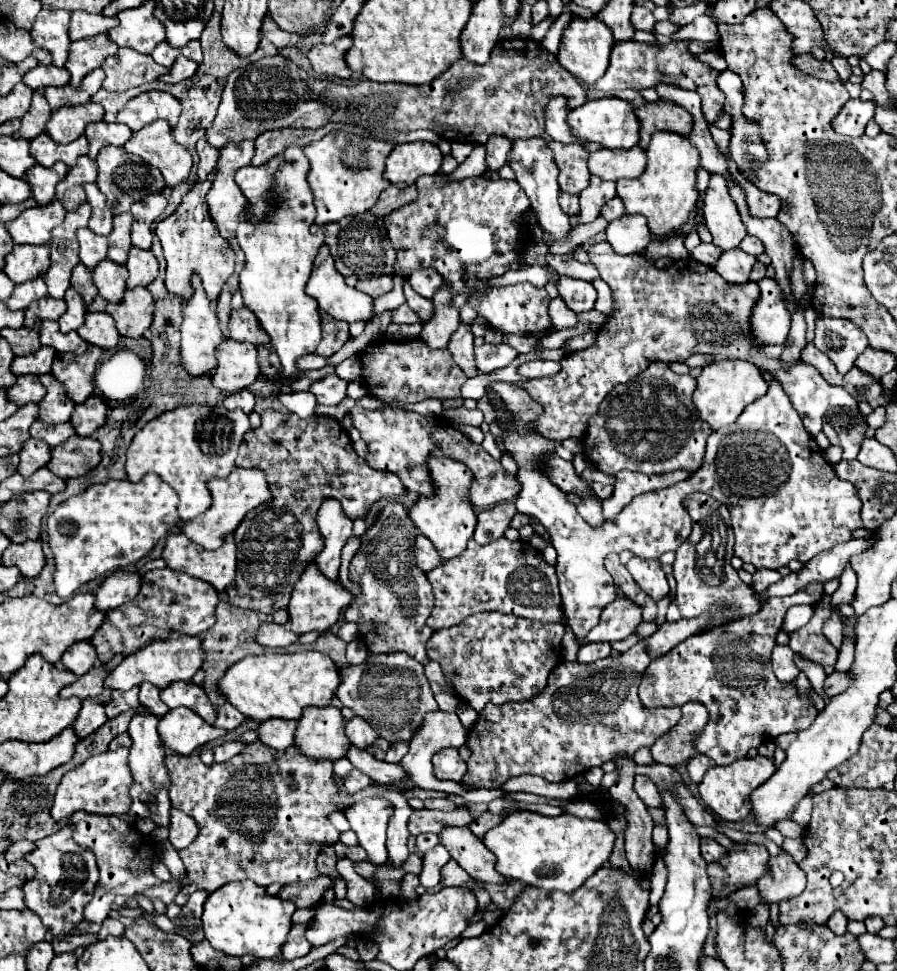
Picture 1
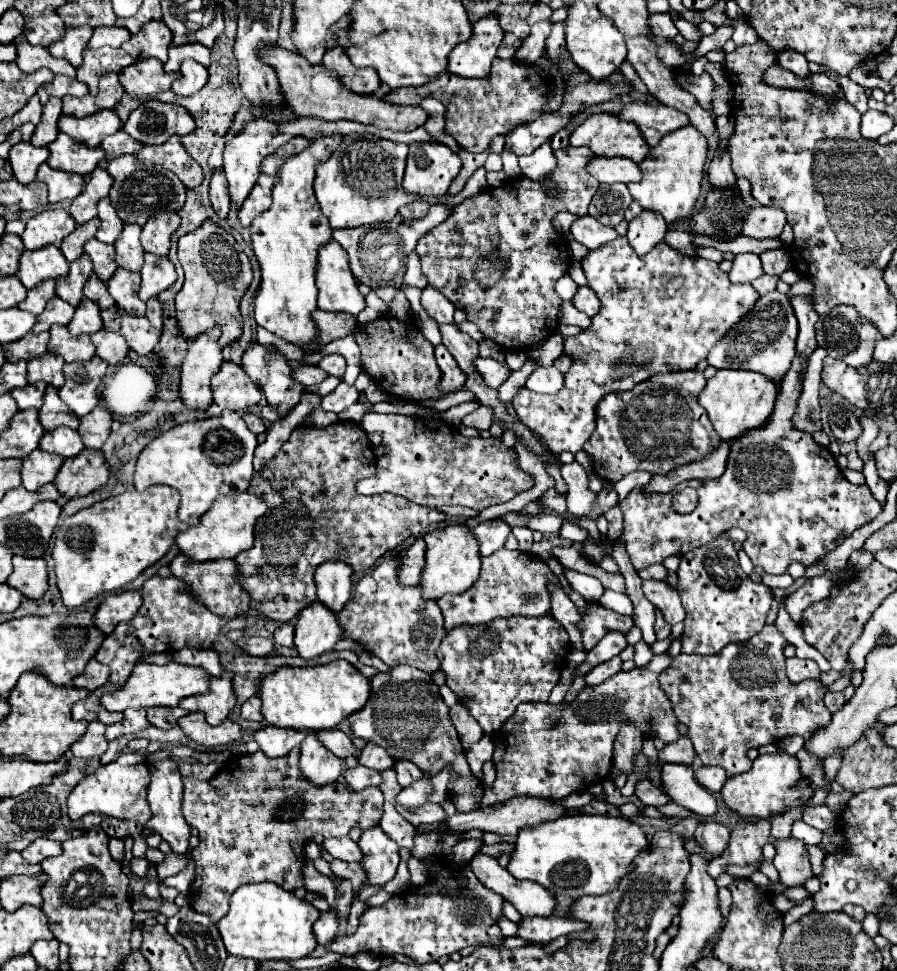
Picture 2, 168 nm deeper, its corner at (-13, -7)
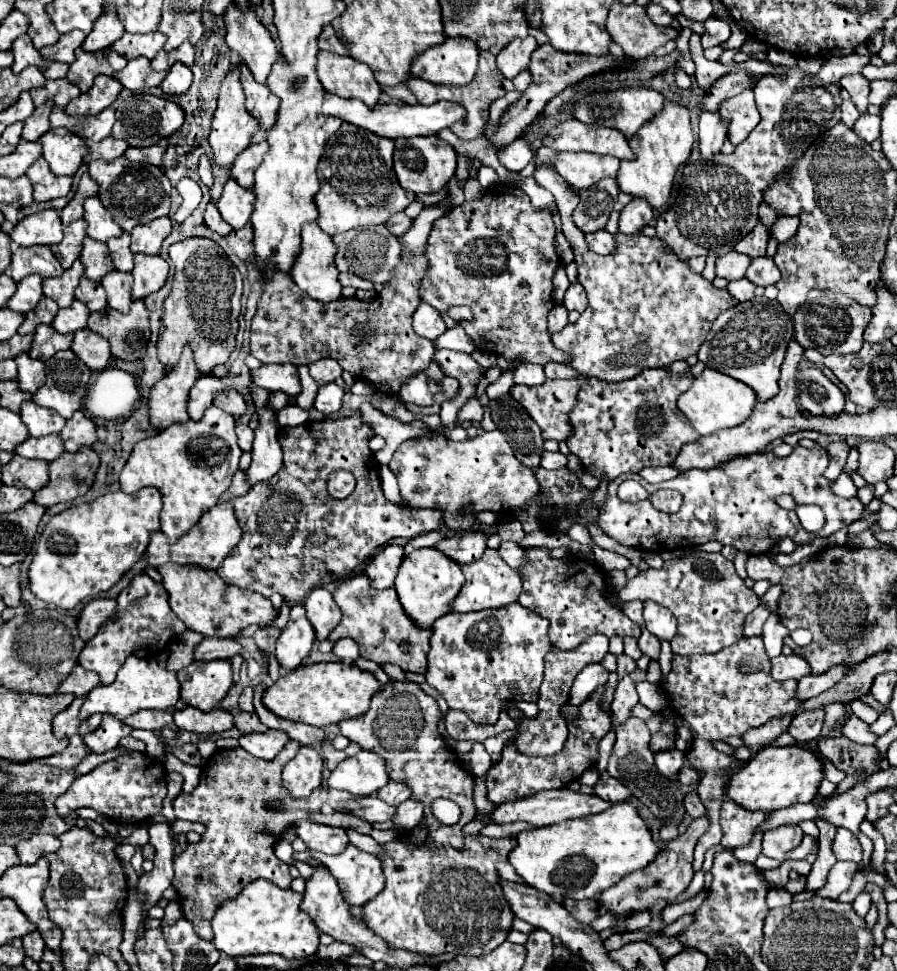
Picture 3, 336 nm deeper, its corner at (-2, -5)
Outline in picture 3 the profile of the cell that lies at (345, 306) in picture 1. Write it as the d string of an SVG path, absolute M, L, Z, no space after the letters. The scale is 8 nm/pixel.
M316 222L306 224L302 228L302 250L296 258L296 264L292 266L292 280L300 286L300 290L304 290L310 298L318 300L318 302L336 302L342 298L342 286L338 282L338 270L334 266L334 254L336 254L336 244L332 242L332 238L328 234L324 234L320 230L320 226Z

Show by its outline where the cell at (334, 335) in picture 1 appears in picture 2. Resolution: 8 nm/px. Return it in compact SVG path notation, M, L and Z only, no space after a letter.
M327 354L319 360L317 366L323 368L329 376L343 378L343 374L345 374L345 358L341 354Z

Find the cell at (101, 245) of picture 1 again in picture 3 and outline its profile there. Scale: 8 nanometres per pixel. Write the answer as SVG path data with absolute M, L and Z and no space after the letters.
M86 238L82 244L82 252L80 252L80 262L84 264L84 276L100 282L108 272L114 270L108 248L104 242L96 242L92 238Z

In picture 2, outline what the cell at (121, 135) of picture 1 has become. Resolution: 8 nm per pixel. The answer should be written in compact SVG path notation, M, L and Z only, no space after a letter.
M119 130L111 136L105 136L101 142L101 148L105 150L105 162L107 162L107 160L113 160L123 154L137 154L141 144L131 140L131 136L127 136L123 130Z

